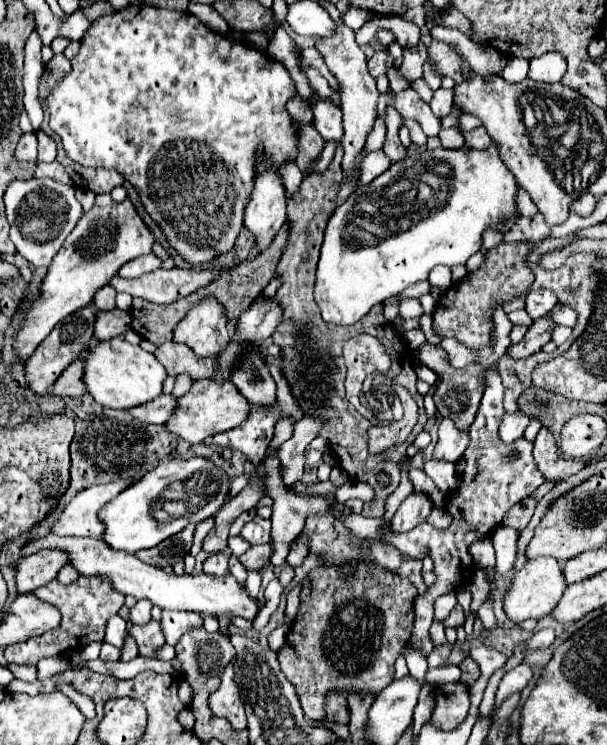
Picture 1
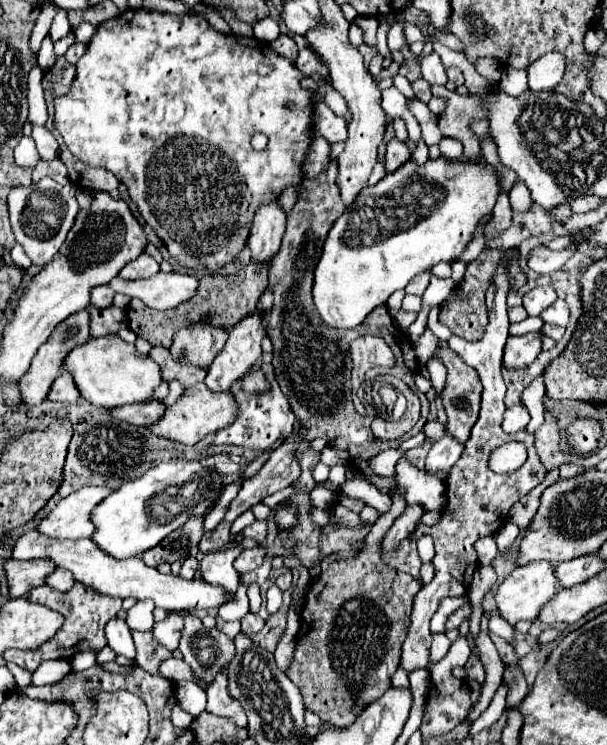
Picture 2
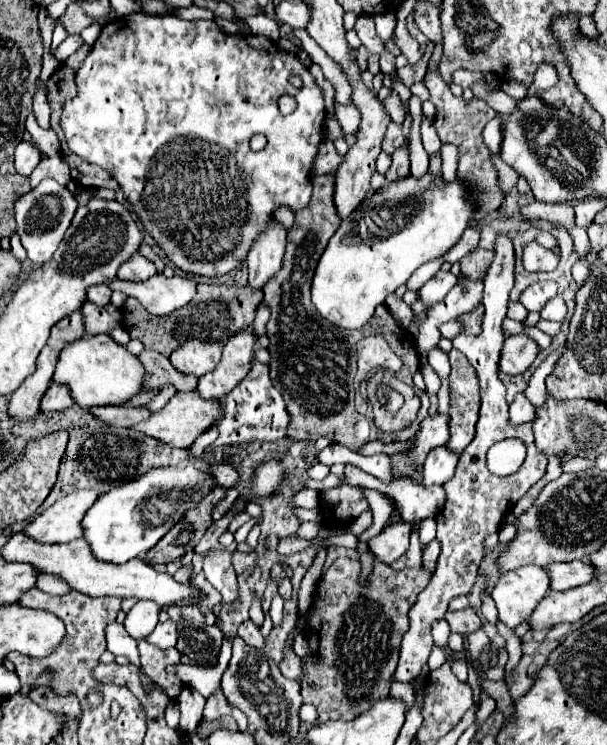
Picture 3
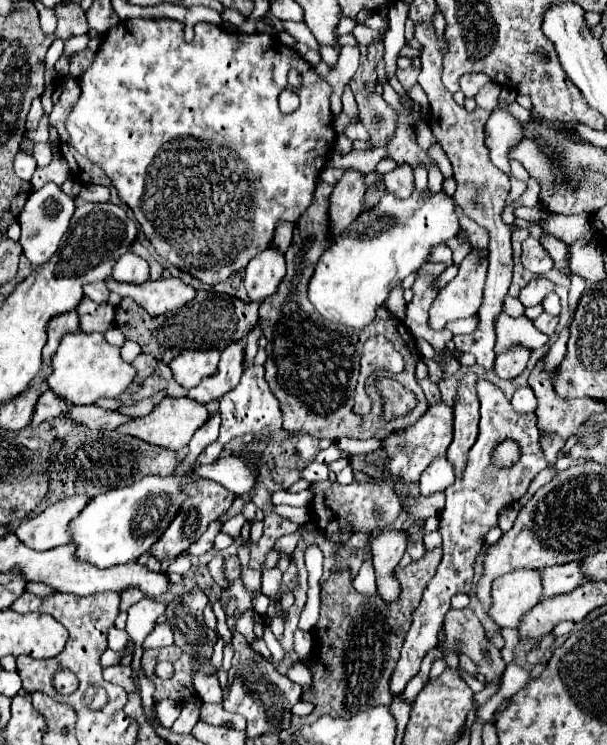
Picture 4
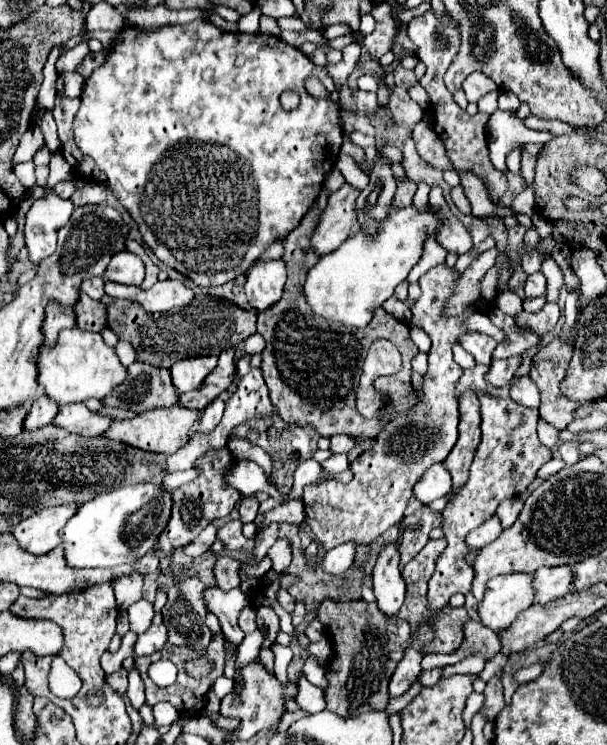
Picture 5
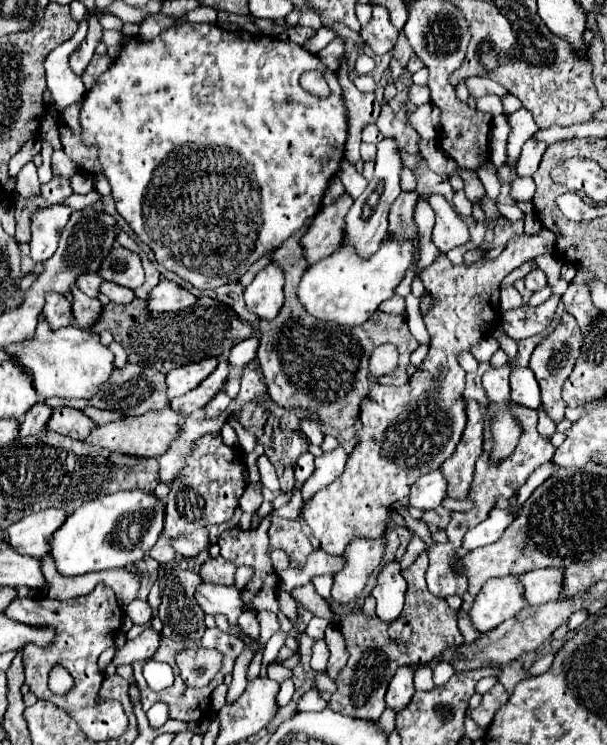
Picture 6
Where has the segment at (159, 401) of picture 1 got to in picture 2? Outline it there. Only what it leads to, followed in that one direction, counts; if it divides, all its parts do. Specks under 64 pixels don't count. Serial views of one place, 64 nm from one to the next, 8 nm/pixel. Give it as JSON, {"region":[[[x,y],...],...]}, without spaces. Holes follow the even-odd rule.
{"region":[[[148,402],[148,404],[128,404],[128,406],[120,406],[120,408],[112,408],[110,416],[120,420],[120,422],[128,422],[128,424],[136,424],[136,426],[148,426],[152,424],[152,420],[160,418],[160,412],[164,412],[164,404],[162,402]]]}

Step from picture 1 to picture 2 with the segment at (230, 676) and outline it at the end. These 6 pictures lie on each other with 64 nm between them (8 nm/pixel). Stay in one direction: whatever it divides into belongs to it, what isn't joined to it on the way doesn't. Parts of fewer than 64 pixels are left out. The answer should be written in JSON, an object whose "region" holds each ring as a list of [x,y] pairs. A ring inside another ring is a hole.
{"region":[[[222,670],[214,682],[210,684],[210,688],[206,690],[208,694],[208,704],[206,704],[206,710],[214,716],[226,716],[226,718],[232,718],[238,726],[246,726],[246,712],[240,704],[236,704],[236,700],[232,700],[228,696],[228,682],[226,682],[226,670]]]}

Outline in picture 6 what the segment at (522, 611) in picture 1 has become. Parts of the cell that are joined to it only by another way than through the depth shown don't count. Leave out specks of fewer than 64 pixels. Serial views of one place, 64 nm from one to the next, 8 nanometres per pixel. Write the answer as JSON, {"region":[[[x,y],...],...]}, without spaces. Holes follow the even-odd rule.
{"region":[[[512,576],[488,580],[478,592],[468,612],[470,622],[478,632],[496,628],[496,624],[502,624],[524,608],[524,598],[520,596],[520,584],[516,584],[516,580],[518,578]]]}

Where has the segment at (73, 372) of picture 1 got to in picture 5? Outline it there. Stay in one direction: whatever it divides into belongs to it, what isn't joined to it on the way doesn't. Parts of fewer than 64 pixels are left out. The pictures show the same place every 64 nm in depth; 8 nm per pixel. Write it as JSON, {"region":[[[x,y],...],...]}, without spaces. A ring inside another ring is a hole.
{"region":[[[40,396],[36,404],[32,404],[26,420],[24,420],[24,430],[38,430],[44,424],[52,422],[52,416],[56,416],[58,404],[54,400],[48,400],[48,396]]]}

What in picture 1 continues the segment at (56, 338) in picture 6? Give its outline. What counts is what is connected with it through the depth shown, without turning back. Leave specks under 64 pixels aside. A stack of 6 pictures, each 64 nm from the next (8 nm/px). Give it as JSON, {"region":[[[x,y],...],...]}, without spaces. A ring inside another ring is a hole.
{"region":[[[112,338],[112,340],[106,340],[106,342],[98,342],[94,348],[88,348],[86,356],[80,356],[80,358],[84,360],[82,380],[86,384],[86,390],[100,406],[106,406],[106,408],[132,408],[132,406],[146,404],[146,402],[154,400],[162,392],[162,382],[166,378],[164,366],[150,352],[144,352],[140,346],[132,346],[124,338]]]}

